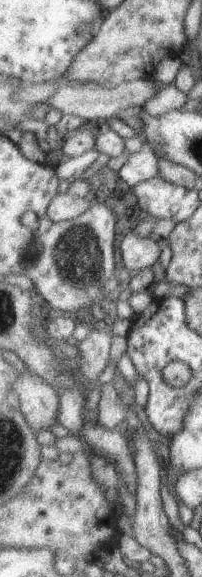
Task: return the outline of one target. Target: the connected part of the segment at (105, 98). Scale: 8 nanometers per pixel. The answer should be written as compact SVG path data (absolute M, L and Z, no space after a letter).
M138 78L116 88L102 87L96 84L72 88L72 86L61 84L57 91L47 98L45 103L49 104L51 108L58 109L62 117L66 116L66 114L72 114L83 118L88 124L99 124L105 121L106 118L118 118L120 112L124 112L130 106L138 104L144 107L150 98L158 96L158 92L160 92L158 84L154 84L153 78Z

